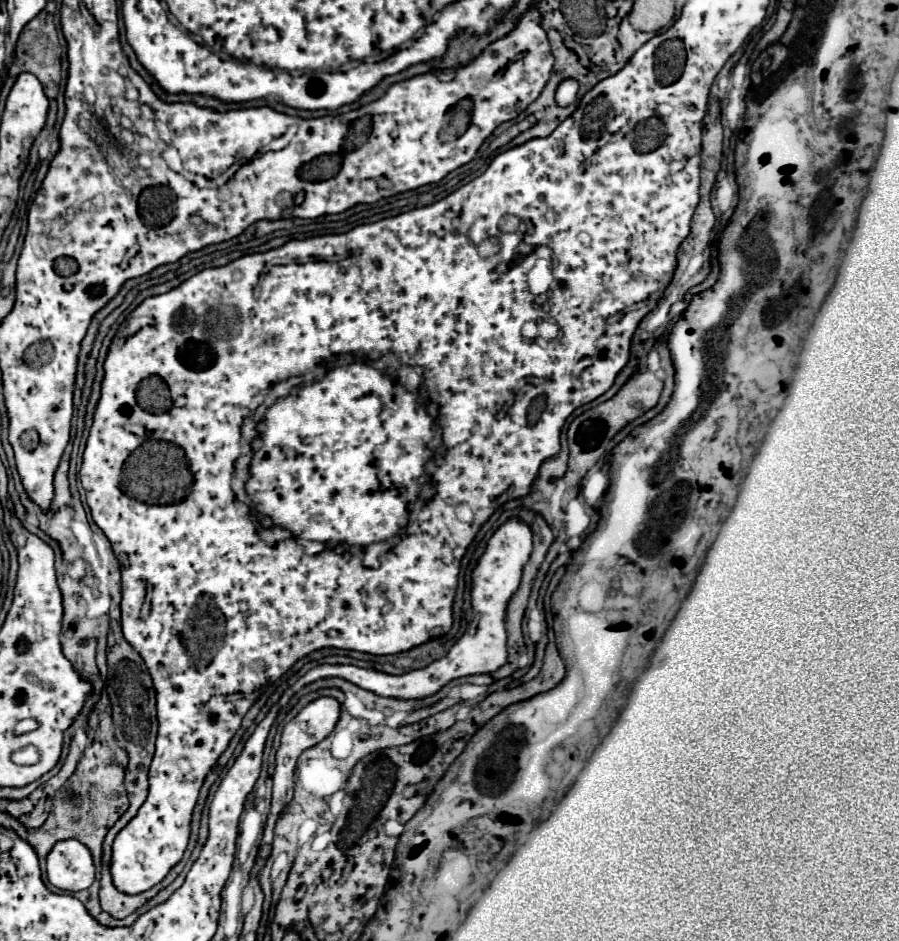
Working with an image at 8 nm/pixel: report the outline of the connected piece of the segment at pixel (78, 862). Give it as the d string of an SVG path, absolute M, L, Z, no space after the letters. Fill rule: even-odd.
M62 840L48 854L48 880L66 892L88 888L96 880L92 852L78 840Z

